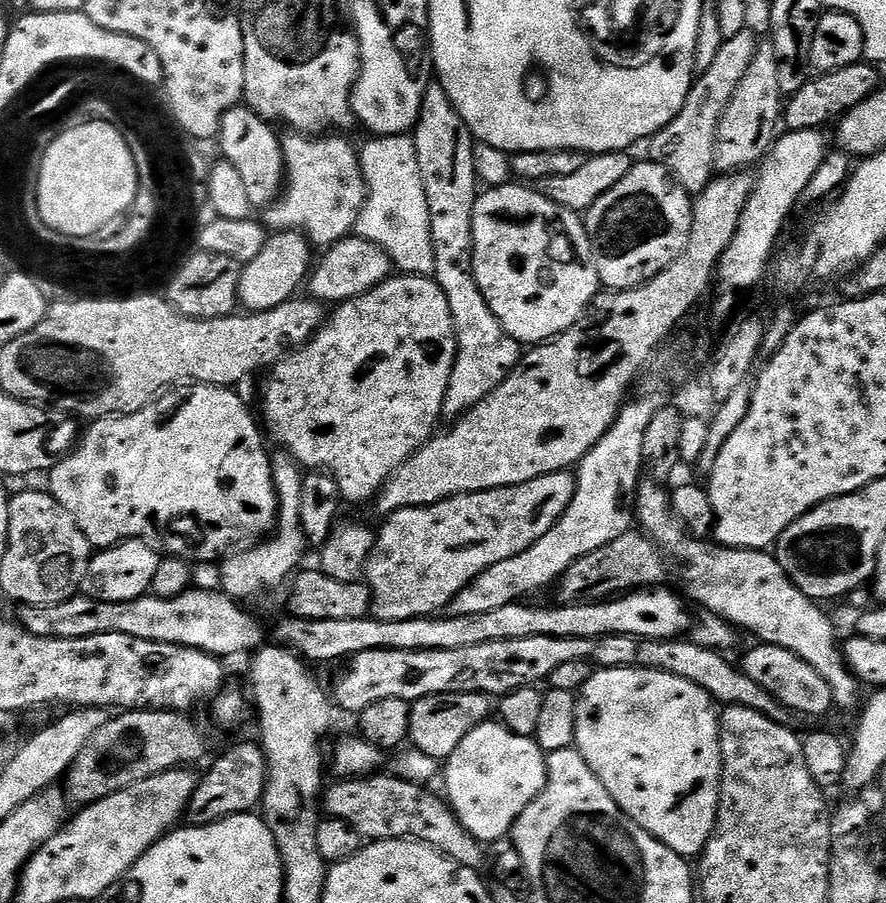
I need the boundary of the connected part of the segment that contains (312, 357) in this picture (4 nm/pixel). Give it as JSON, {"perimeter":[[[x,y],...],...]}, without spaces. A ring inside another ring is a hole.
{"perimeter":[[[396,274],[382,281],[377,288],[366,294],[357,296],[355,300],[346,300],[335,305],[324,325],[312,335],[311,340],[302,347],[289,351],[279,357],[271,365],[268,381],[264,384],[264,416],[268,419],[266,432],[281,444],[283,451],[291,456],[301,469],[323,470],[338,482],[338,490],[345,501],[360,504],[363,500],[371,501],[384,487],[385,482],[402,467],[414,453],[431,440],[437,431],[436,423],[442,420],[444,399],[450,382],[452,367],[456,361],[456,327],[450,314],[450,302],[446,302],[446,294],[442,294],[442,286],[438,286],[432,276],[410,276]]]}

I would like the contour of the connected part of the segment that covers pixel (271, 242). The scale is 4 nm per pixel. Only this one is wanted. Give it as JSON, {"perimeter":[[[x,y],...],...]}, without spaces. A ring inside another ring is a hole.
{"perimeter":[[[277,232],[269,235],[266,246],[262,246],[262,251],[258,253],[258,258],[254,258],[240,269],[239,303],[243,307],[245,304],[245,309],[248,312],[265,312],[266,310],[274,310],[278,306],[282,306],[287,300],[293,299],[299,293],[296,291],[302,288],[310,275],[310,269],[314,264],[312,252],[314,253],[313,245],[309,244],[307,236],[300,232]]]}

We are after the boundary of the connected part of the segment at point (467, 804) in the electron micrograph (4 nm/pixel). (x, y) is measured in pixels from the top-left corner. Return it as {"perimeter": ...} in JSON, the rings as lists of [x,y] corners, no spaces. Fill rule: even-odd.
{"perimeter":[[[485,722],[462,738],[458,750],[454,750],[454,754],[443,765],[443,778],[446,799],[456,811],[462,826],[466,826],[466,830],[470,830],[470,834],[474,834],[474,838],[481,842],[503,840],[511,833],[522,810],[530,806],[530,802],[548,781],[546,753],[536,745],[533,737],[514,734],[499,722]]]}

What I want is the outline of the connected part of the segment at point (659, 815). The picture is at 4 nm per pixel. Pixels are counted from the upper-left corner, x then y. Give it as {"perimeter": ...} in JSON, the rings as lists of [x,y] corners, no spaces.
{"perimeter":[[[602,668],[593,671],[578,693],[576,701],[576,742],[577,752],[586,758],[590,770],[606,786],[606,790],[618,802],[618,806],[635,824],[642,826],[658,842],[662,842],[670,850],[685,858],[696,858],[703,853],[705,846],[716,825],[716,815],[720,805],[720,717],[717,705],[711,696],[706,694],[694,682],[686,682],[686,678],[678,678],[674,674],[666,674],[649,668]]]}

